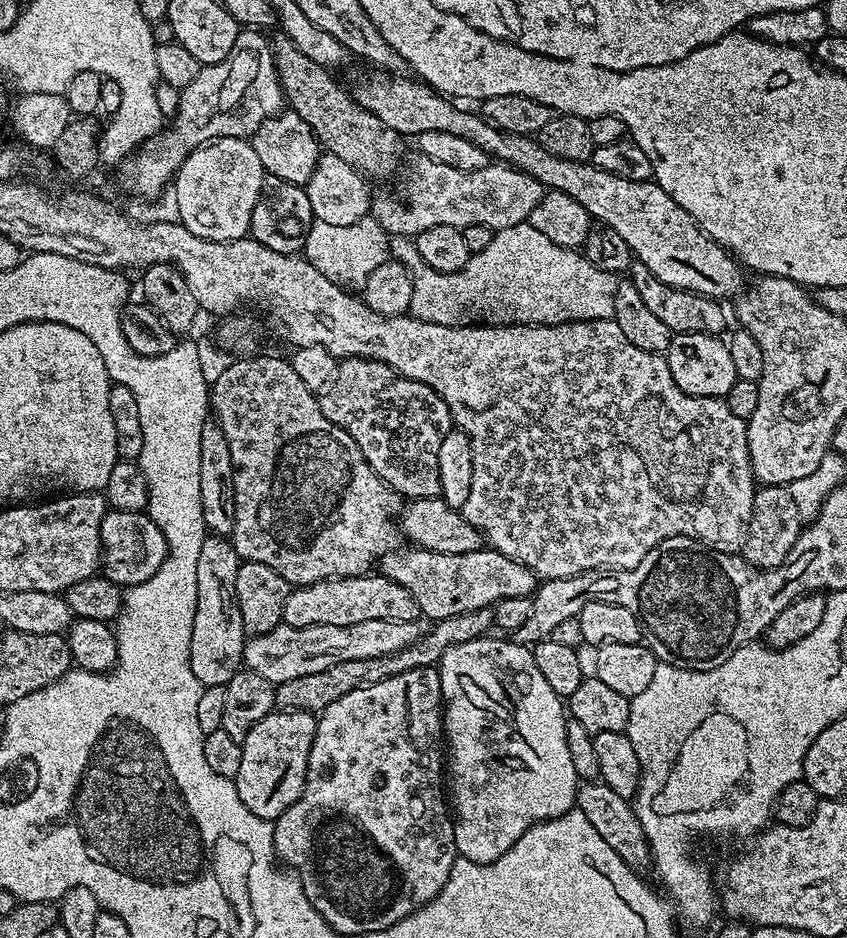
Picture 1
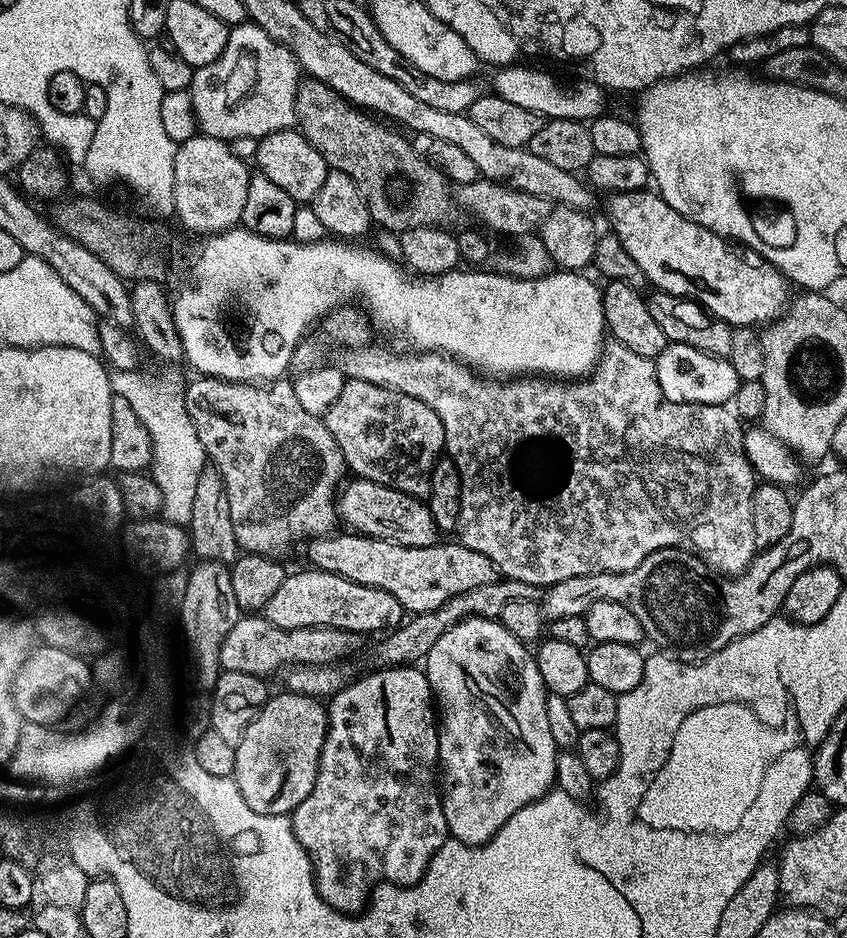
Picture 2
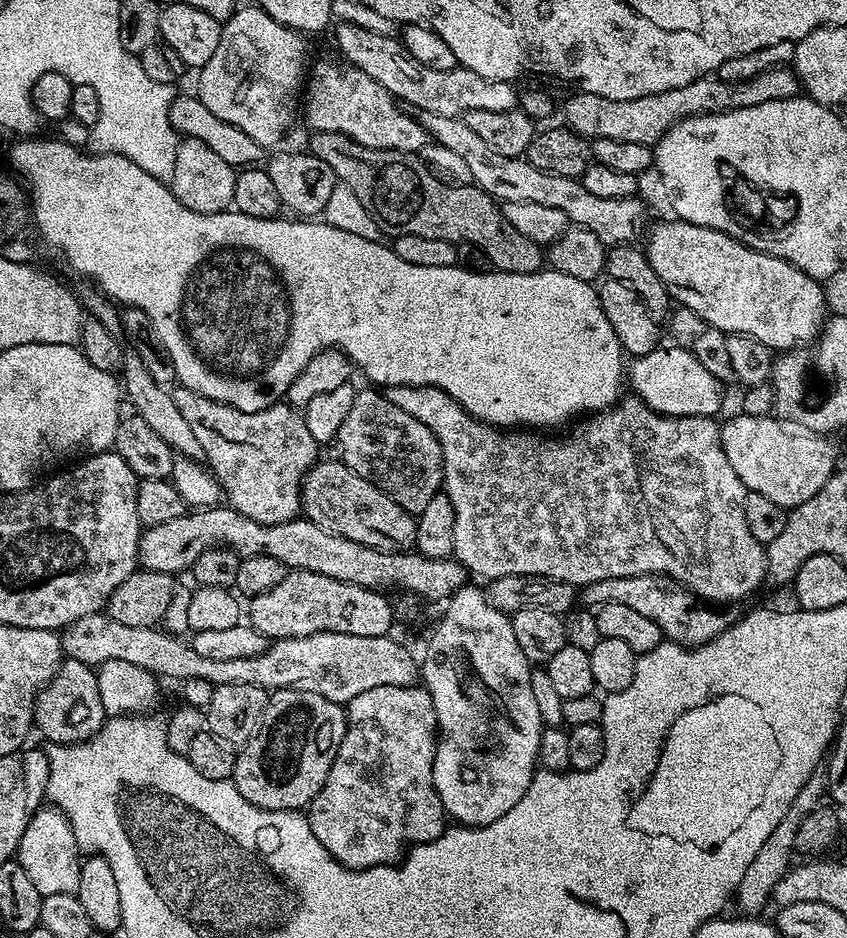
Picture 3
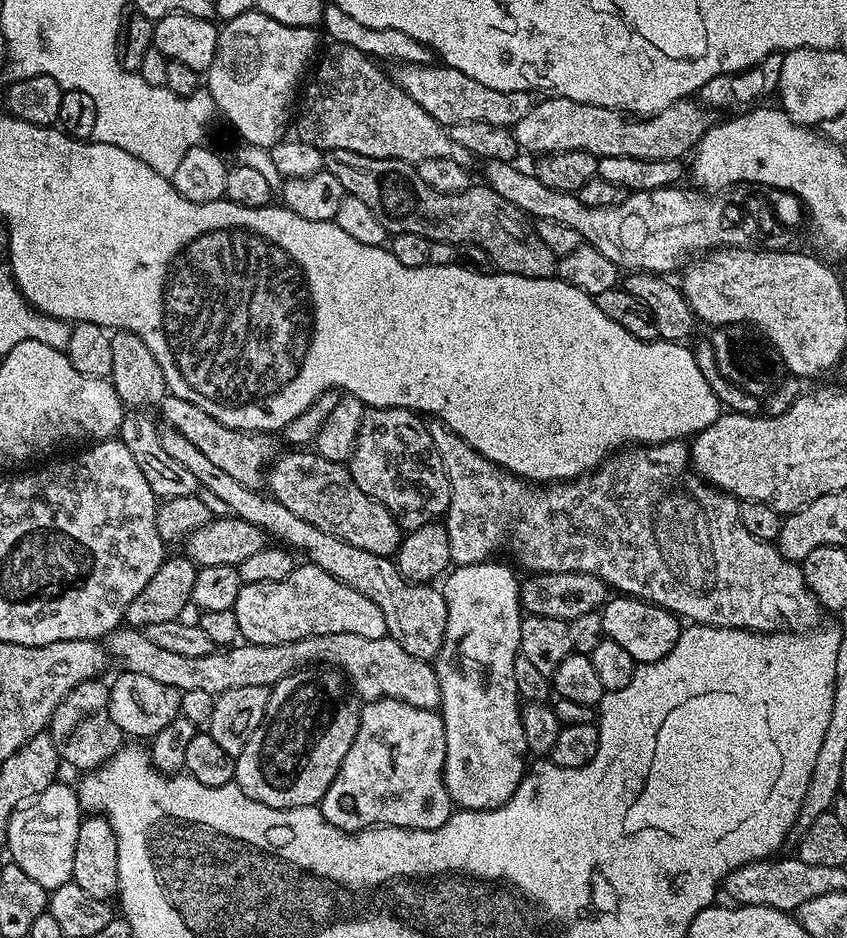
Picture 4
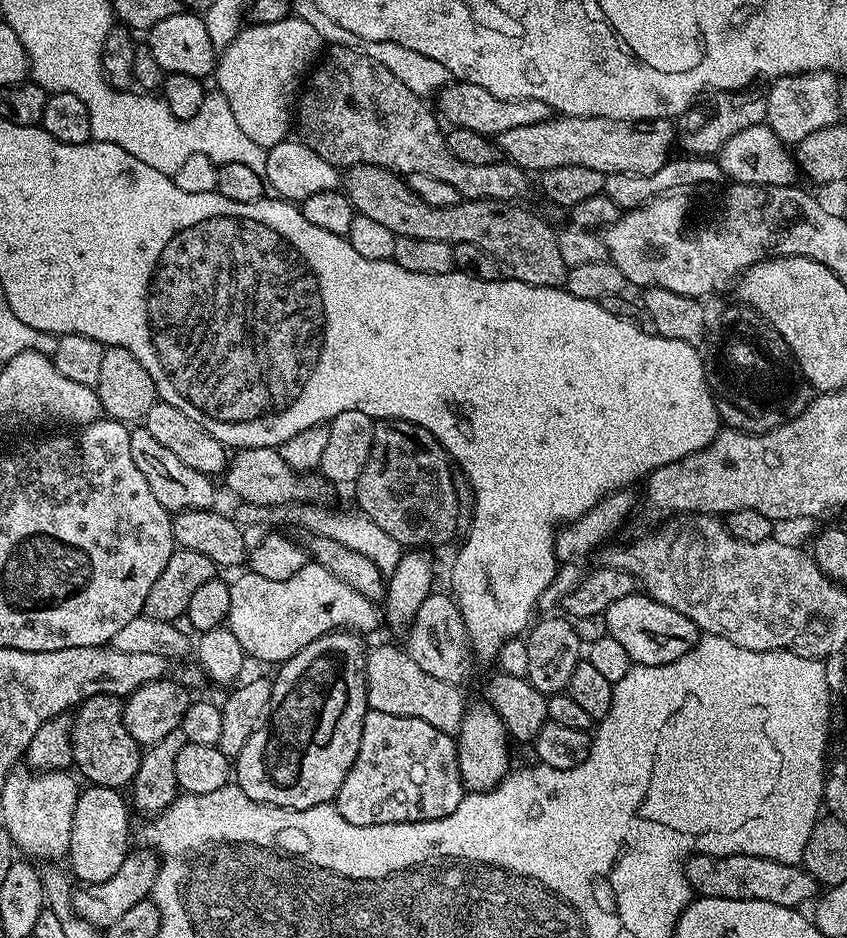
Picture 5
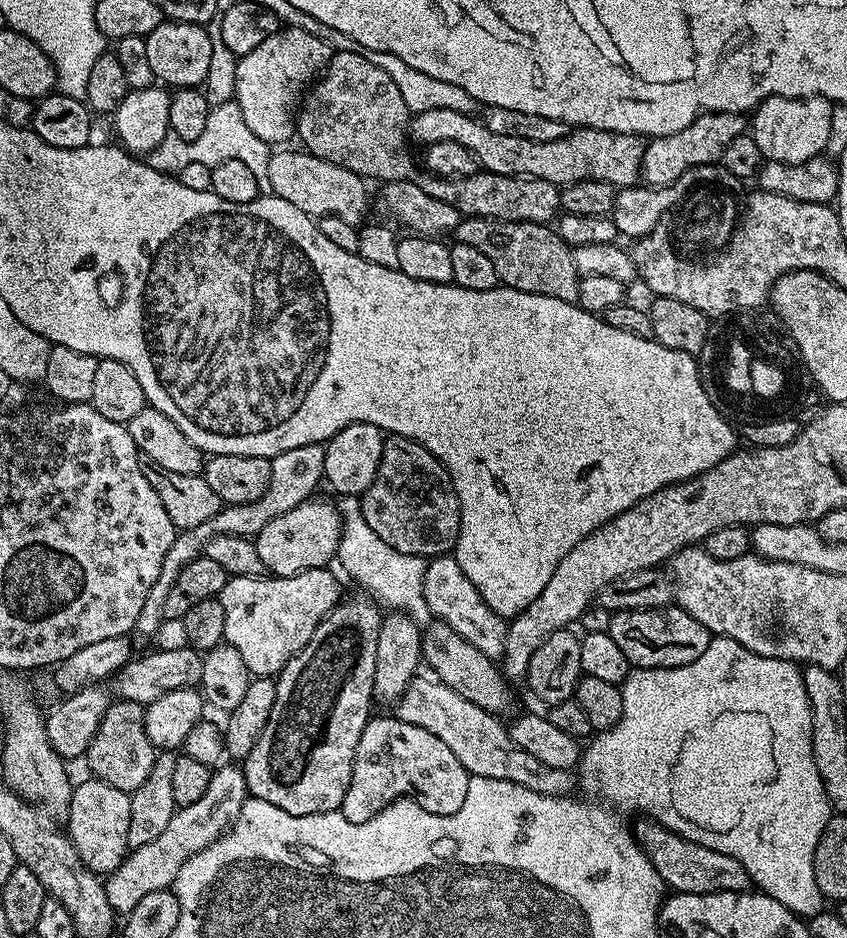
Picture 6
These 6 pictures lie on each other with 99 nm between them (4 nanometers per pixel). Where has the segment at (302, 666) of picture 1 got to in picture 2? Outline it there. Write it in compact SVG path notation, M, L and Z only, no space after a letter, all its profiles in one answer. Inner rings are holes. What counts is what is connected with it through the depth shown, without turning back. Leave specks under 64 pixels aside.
M260 614L241 615L240 621L226 634L220 647L220 667L226 672L241 672L268 678L271 672L287 670L297 664L336 664L343 656L348 656L360 644L361 637L354 632L337 628L299 628L298 630L282 630L264 619Z

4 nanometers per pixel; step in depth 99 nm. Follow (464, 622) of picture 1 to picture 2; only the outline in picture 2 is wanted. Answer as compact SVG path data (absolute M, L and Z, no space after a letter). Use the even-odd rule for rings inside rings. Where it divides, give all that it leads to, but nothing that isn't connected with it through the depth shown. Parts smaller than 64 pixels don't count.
M497 578L486 586L474 586L474 590L466 590L466 594L458 594L458 598L450 598L450 602L446 602L438 610L413 615L407 622L401 623L400 627L391 629L381 639L385 640L376 648L377 665L385 668L415 665L430 654L430 646L434 646L434 642L438 642L438 638L442 638L442 634L446 634L450 626L471 616L494 620L500 617L503 608L506 607L506 602L514 602L517 598L540 600L541 596L542 589L538 586L530 582L518 582L507 578Z

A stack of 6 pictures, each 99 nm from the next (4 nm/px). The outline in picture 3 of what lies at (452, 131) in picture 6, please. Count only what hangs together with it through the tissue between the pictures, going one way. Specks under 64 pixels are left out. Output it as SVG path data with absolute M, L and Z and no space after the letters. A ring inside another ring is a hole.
M781 66L771 68L762 74L754 74L754 78L742 82L726 82L711 75L702 76L700 79L690 82L681 88L666 90L658 94L650 94L642 98L630 98L629 100L615 100L614 98L602 98L602 94L590 94L577 91L564 104L564 120L571 131L591 142L598 138L618 138L618 142L638 142L655 146L679 120L685 120L687 116L701 116L704 112L729 112L746 106L760 106L762 102L776 102L786 98L794 98L801 95L800 79L796 77L791 67Z

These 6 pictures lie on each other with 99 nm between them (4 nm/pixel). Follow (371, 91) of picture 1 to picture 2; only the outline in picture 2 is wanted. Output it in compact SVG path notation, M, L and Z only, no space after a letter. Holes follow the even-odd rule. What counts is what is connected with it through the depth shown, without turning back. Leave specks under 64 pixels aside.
M655 191L613 192L607 200L608 216L612 219L611 231L622 242L622 246L626 246L626 254L630 254L634 262L638 262L642 274L653 289L697 300L712 316L725 320L733 328L767 326L784 315L784 310L790 303L790 282L771 264L751 264L750 261L743 260L738 253L728 249L729 241L725 237L678 214L678 210L674 210L674 206L670 206Z

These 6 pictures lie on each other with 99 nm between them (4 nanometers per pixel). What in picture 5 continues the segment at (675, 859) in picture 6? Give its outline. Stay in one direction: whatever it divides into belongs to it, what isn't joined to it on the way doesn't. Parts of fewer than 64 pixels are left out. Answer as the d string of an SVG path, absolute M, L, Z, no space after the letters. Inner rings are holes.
M730 854L729 856L689 855L684 861L684 873L688 885L697 897L734 898L735 900L757 900L774 902L774 906L799 909L800 904L815 901L818 885L800 864L783 864L770 858L758 858L750 854Z

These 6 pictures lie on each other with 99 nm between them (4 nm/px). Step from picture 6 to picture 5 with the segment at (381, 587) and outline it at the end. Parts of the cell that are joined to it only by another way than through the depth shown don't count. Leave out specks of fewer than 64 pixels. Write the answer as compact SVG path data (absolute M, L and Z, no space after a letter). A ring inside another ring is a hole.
M315 501L277 504L274 507L258 507L243 503L240 508L238 518L245 527L260 524L266 526L265 528L272 528L277 525L275 522L300 524L302 527L310 529L311 533L332 538L332 540L344 544L346 548L350 548L372 560L383 574L390 574L404 553L403 545L395 542L390 534L379 529L371 519L356 510L351 510L352 512L329 510L326 504Z

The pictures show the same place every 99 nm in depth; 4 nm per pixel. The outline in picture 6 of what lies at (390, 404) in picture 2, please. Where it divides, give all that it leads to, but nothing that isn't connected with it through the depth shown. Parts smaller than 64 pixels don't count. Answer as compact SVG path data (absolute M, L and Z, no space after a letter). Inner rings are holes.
M389 435L384 441L382 462L378 462L378 474L374 482L359 497L362 515L387 546L392 546L402 554L435 558L451 553L456 547L460 533L460 499L450 482L450 474L426 446L410 438Z

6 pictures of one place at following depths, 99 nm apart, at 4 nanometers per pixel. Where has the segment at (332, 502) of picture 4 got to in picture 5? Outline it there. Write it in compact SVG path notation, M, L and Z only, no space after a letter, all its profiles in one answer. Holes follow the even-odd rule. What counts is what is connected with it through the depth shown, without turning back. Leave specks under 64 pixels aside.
M242 448L231 453L226 471L222 479L228 488L245 504L258 507L274 507L277 504L315 501L325 498L326 481L319 474L301 474L295 472L284 461L282 454L274 448Z

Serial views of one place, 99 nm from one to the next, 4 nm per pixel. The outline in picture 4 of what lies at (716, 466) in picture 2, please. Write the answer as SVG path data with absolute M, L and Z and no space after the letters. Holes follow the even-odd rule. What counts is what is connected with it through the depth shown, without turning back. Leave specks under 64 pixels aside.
M429 419L427 425L434 438L438 458L442 458L442 466L446 470L450 482L450 506L446 513L446 527L450 538L450 554L453 565L477 564L495 557L496 551L504 543L508 543L508 548L512 551L513 556L511 559L521 569L523 569L522 567L529 568L527 570L529 573L581 572L582 574L598 574L598 578L602 578L608 583L609 589L625 596L635 596L646 600L649 604L656 604L659 608L664 608L668 612L675 612L677 616L693 624L708 624L712 628L741 628L747 632L807 632L821 625L822 609L818 598L814 598L814 594L804 581L803 567L797 561L787 560L775 543L754 538L754 534L750 534L750 530L746 530L746 526L742 526L740 501L735 496L731 496L729 492L721 492L720 489L712 487L707 482L702 482L700 477L695 474L689 474L684 480L684 475L690 472L690 448L685 441L671 440L665 444L629 446L609 456L599 468L579 476L577 480L538 484L521 480L513 472L499 468L497 464L490 462L482 454L478 454L478 450L474 450L466 441L458 438L458 434L454 434L439 420Z

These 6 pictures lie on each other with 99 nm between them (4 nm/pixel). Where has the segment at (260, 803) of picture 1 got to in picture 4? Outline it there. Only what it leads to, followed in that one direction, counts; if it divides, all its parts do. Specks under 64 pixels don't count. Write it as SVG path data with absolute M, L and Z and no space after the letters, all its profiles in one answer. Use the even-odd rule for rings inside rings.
M331 666L297 668L272 685L264 721L254 734L250 734L246 750L235 757L235 784L254 802L262 802L271 808L311 808L319 805L342 766L342 758L346 758L346 750L350 750L354 742L354 734L358 734L361 707L361 701L353 695L345 677L337 669Z

